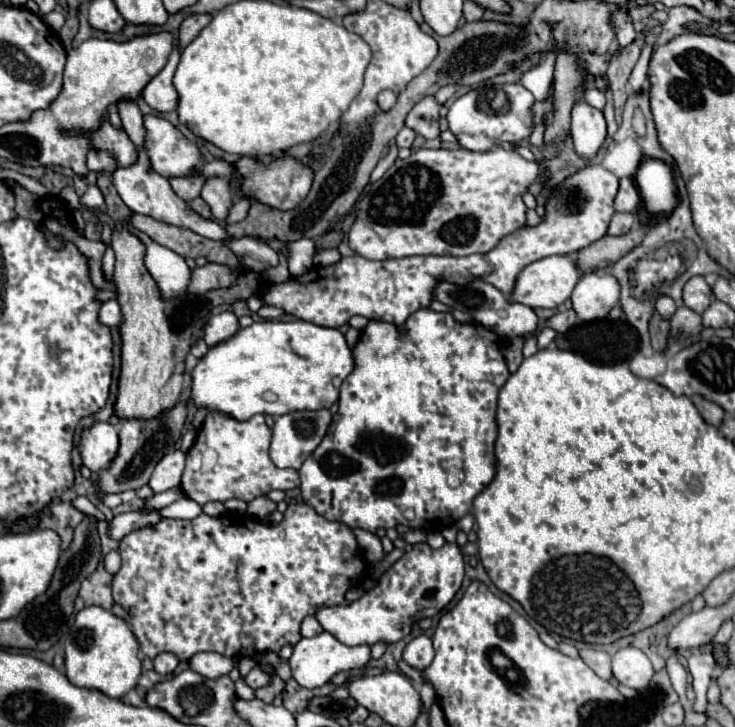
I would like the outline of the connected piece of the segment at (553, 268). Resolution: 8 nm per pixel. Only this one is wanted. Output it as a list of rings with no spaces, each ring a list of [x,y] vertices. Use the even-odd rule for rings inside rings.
[[[550,255],[550,257],[530,263],[518,275],[516,289],[510,295],[510,299],[524,303],[528,307],[560,307],[566,299],[570,299],[572,289],[576,287],[580,277],[582,277],[582,271],[578,269],[574,255]]]

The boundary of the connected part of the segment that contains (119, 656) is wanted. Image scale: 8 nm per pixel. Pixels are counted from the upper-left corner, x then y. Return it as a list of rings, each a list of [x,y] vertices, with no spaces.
[[[96,605],[86,607],[76,615],[76,623],[70,631],[70,637],[64,643],[66,677],[76,687],[100,689],[112,699],[122,699],[138,685],[142,673],[142,661],[138,653],[138,641],[124,619]]]

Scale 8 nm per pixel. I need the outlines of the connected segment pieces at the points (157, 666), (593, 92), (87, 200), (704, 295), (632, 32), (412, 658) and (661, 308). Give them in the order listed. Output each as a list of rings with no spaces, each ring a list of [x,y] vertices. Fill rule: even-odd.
[[[160,653],[154,657],[154,671],[160,675],[170,675],[178,665],[178,657],[174,653]]]
[[[586,87],[584,89],[584,99],[592,105],[592,107],[596,107],[596,109],[604,109],[604,103],[606,103],[606,99],[604,99],[604,93],[600,91],[600,89],[594,89],[594,87]]]
[[[90,185],[86,189],[86,193],[82,195],[80,203],[86,205],[86,207],[98,207],[98,209],[102,209],[104,207],[104,197],[102,197],[102,193],[100,193],[100,189],[96,185]]]
[[[692,277],[690,281],[686,281],[684,285],[684,305],[696,313],[704,313],[708,309],[708,305],[712,303],[712,289],[710,285],[704,281],[704,277]]]
[[[614,9],[614,11],[610,13],[610,25],[612,25],[612,29],[614,29],[618,49],[628,47],[628,45],[636,39],[636,29],[634,29],[630,11],[626,11],[626,9]]]
[[[418,635],[414,637],[406,649],[402,659],[412,665],[412,667],[428,667],[430,661],[434,659],[434,647],[432,647],[432,639],[428,635]]]
[[[660,297],[660,299],[656,301],[656,311],[658,311],[662,317],[666,317],[666,319],[672,319],[672,315],[674,315],[676,309],[678,309],[678,305],[676,305],[670,297]]]

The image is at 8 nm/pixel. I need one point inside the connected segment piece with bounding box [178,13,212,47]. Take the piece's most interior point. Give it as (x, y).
(193, 24)

